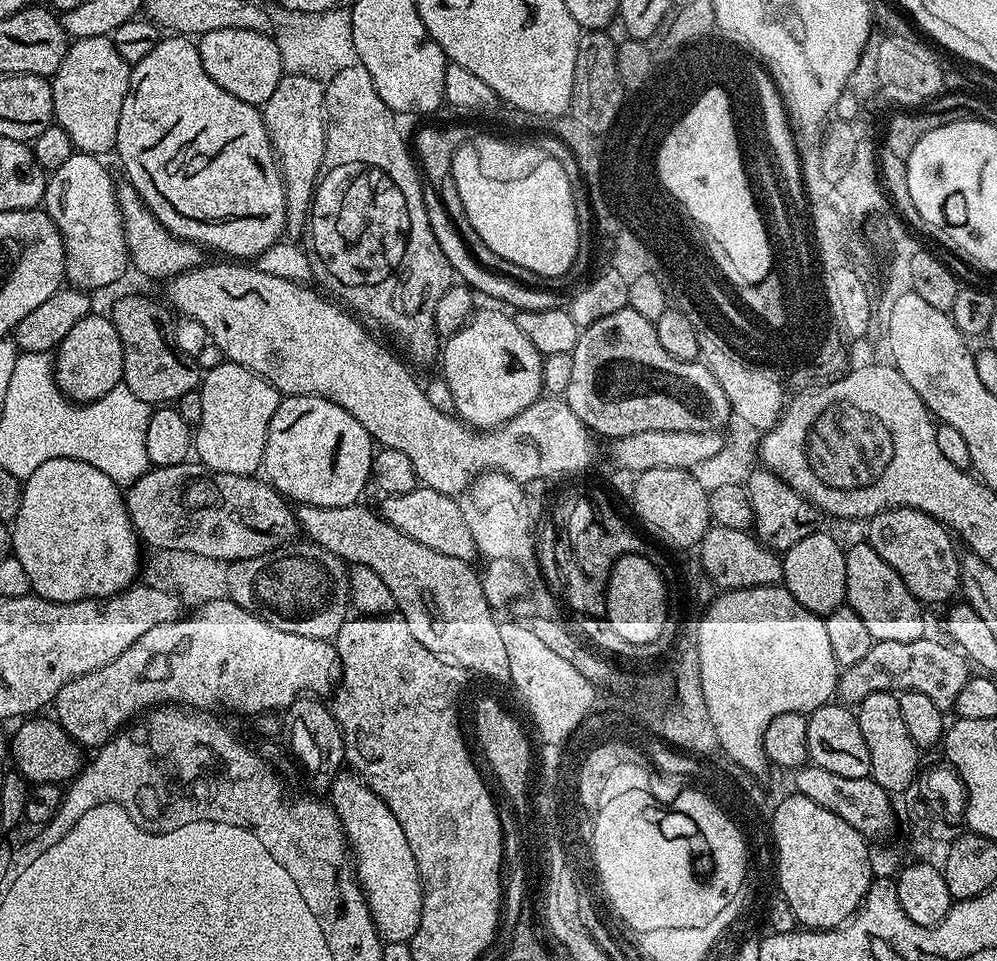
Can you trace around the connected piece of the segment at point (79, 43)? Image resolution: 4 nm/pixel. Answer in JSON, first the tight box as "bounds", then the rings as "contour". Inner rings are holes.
{"bounds":[51,36,132,153],"contour":[[[111,36],[73,39],[62,66],[51,77],[54,94],[54,120],[70,138],[77,152],[111,153],[116,146],[118,118],[130,86],[132,68],[118,54]]]}

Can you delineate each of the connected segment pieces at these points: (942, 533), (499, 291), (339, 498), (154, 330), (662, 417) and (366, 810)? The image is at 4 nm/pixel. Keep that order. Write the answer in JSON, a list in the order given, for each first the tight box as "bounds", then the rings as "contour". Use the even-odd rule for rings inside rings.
[{"bounds":[866,508,961,605],"contour":[[[887,508],[867,521],[866,543],[878,550],[882,562],[890,562],[898,578],[906,582],[910,594],[914,594],[921,605],[951,601],[951,596],[961,591],[961,557],[956,556],[957,541],[933,516],[916,508]]]},{"bounds":[423,184,567,311],"contour":[[[426,184],[423,188],[423,204],[426,206],[427,218],[430,221],[430,228],[434,231],[434,236],[438,240],[438,244],[442,248],[446,260],[450,262],[453,273],[467,286],[472,288],[479,295],[486,295],[494,298],[497,303],[502,302],[512,306],[515,311],[526,310],[552,310],[567,307],[567,297],[562,296],[551,289],[528,290],[524,286],[519,286],[516,282],[510,282],[509,279],[502,278],[500,275],[494,274],[486,267],[482,267],[477,260],[473,259],[469,254],[468,248],[464,244],[464,240],[457,233],[448,211],[445,209],[444,203],[441,201],[439,191],[435,185]]]},{"bounds":[262,396,374,507],"contour":[[[284,396],[278,410],[274,410],[274,418],[270,418],[262,472],[281,496],[297,505],[344,507],[357,503],[364,487],[370,484],[373,455],[374,441],[366,426],[342,406],[321,396]]]},{"bounds":[110,296,202,406],"contour":[[[124,296],[110,311],[110,319],[122,342],[122,382],[149,406],[168,406],[179,402],[186,394],[197,391],[202,379],[202,369],[195,356],[178,350],[172,329],[174,320],[168,317],[169,309],[165,308],[148,296]]]},{"bounds":[566,307,733,438],"contour":[[[630,307],[618,310],[618,314],[609,314],[607,318],[602,318],[598,322],[594,322],[590,327],[583,329],[571,353],[574,358],[574,367],[572,367],[570,386],[566,393],[566,403],[570,406],[570,410],[574,410],[574,414],[578,414],[578,418],[586,425],[588,431],[597,437],[608,436],[607,438],[619,438],[621,436],[629,436],[635,432],[641,432],[642,430],[720,432],[723,429],[723,424],[727,420],[731,421],[733,419],[732,407],[726,398],[726,393],[722,391],[722,386],[718,386],[718,378],[714,378],[714,374],[710,374],[708,367],[703,362],[679,360],[670,354],[666,354],[666,350],[662,350],[662,342],[658,342],[655,323],[642,318],[642,314],[638,314]]]},{"bounds":[330,770,424,943],"contour":[[[351,770],[337,772],[330,785],[330,803],[344,826],[344,834],[348,837],[351,855],[354,857],[356,879],[359,880],[364,896],[368,899],[368,909],[381,941],[387,943],[404,943],[411,941],[412,935],[418,930],[422,910],[424,909],[424,887],[418,874],[418,866],[414,862],[414,850],[410,850],[410,842],[406,842],[406,833],[394,814],[390,814],[390,806],[382,802],[374,790],[362,776]]]}]

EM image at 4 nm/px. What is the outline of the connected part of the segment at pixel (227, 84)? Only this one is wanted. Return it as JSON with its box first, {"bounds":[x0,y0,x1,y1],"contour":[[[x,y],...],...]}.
{"bounds":[198,30,285,106],"contour":[[[214,30],[199,37],[198,47],[206,74],[222,86],[222,90],[242,98],[242,102],[262,106],[274,94],[280,77],[285,75],[278,46],[271,35],[254,30]]]}

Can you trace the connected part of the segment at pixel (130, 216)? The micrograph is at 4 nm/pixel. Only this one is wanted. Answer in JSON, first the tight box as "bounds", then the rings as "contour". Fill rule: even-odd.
{"bounds":[116,182,202,281],"contour":[[[124,182],[117,187],[116,201],[120,207],[120,213],[124,219],[124,233],[128,243],[128,255],[133,269],[136,268],[144,276],[152,280],[171,281],[174,276],[182,276],[192,268],[200,267],[202,263],[202,249],[198,244],[192,244],[189,240],[180,240],[172,236],[158,218],[154,218],[152,211],[142,202],[138,190],[134,186]]]}

